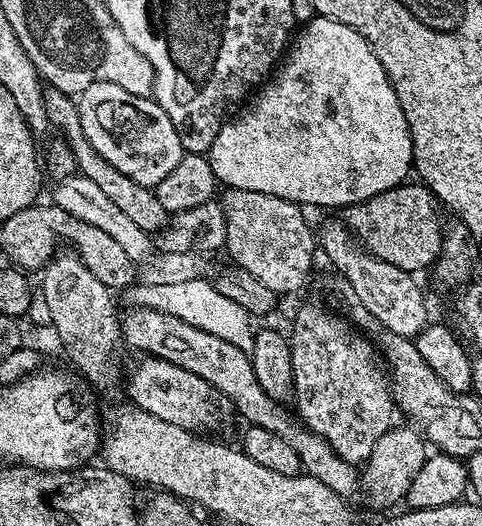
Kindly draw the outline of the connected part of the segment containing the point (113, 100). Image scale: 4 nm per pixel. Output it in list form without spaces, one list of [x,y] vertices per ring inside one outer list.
[[[94,83],[77,100],[80,125],[92,149],[140,187],[157,188],[182,160],[182,142],[168,113],[153,98],[133,95],[120,85]]]

